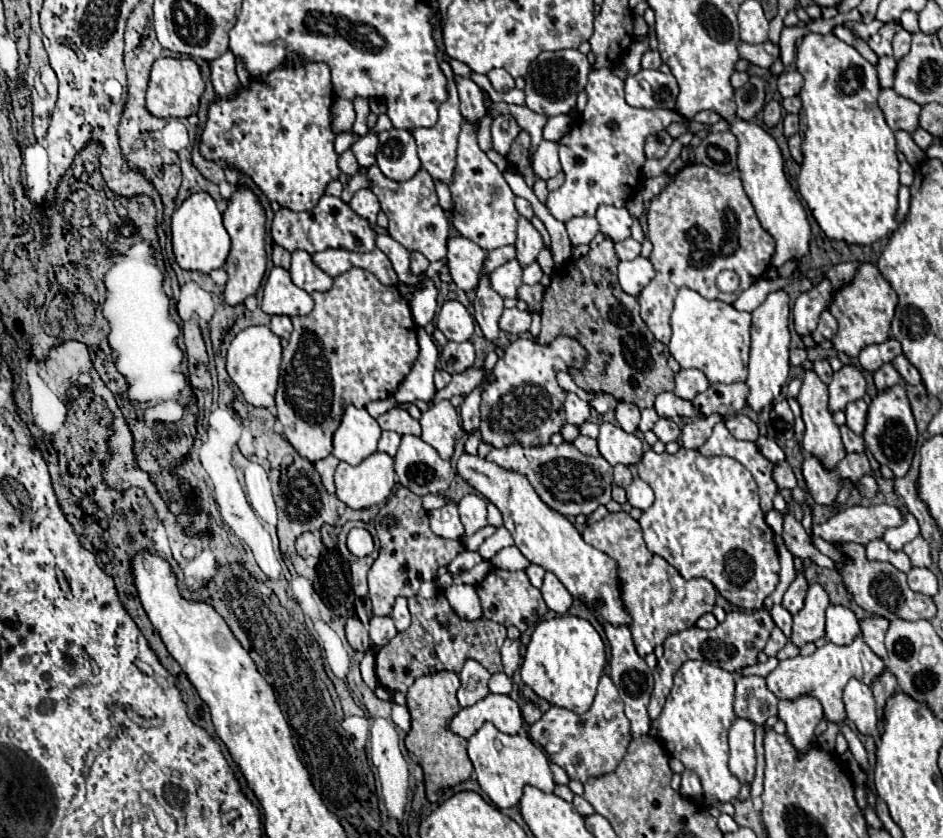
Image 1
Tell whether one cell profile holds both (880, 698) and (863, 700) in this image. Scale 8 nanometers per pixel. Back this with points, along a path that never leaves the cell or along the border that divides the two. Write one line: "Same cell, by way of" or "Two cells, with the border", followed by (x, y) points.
Two cells, with the border (872, 687), (872, 693), (876, 702), (876, 711), (878, 713), (878, 734)

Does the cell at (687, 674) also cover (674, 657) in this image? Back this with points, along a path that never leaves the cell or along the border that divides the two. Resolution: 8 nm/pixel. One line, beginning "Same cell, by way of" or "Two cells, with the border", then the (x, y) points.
Two cells, with the border (665, 707), (667, 696), (671, 693), (674, 686), (675, 674), (687, 660), (702, 660), (713, 666), (719, 666), (719, 668), (723, 668), (727, 672)

